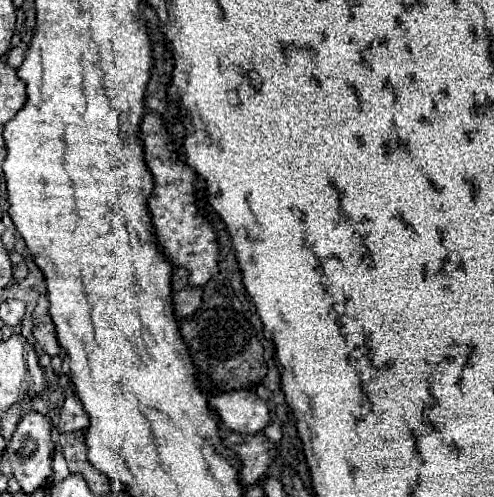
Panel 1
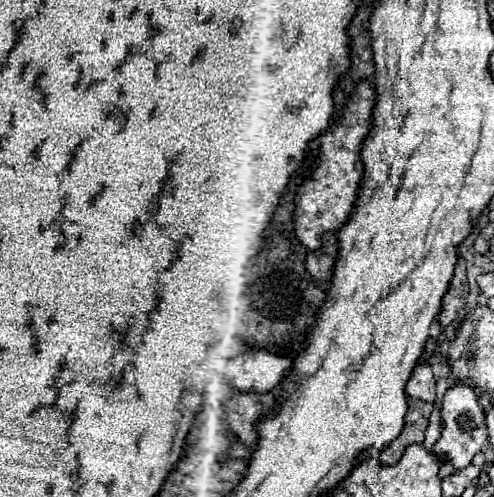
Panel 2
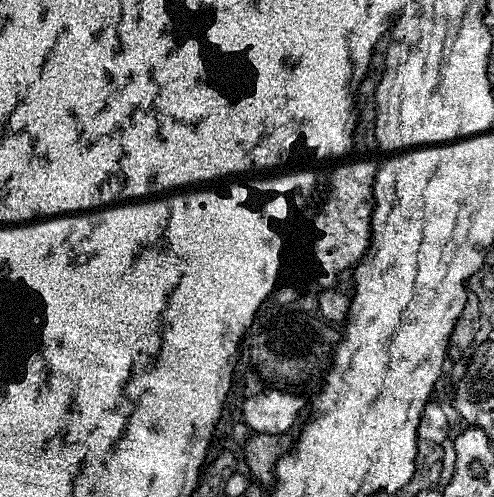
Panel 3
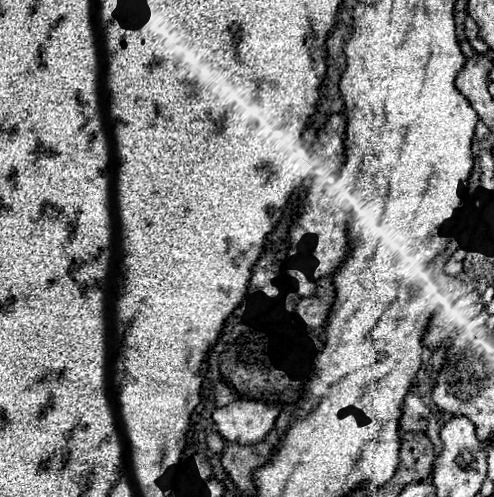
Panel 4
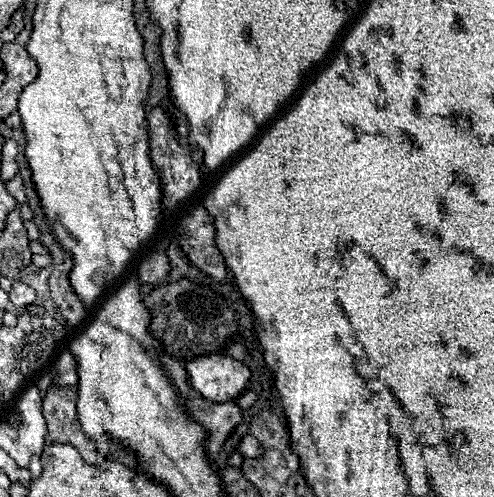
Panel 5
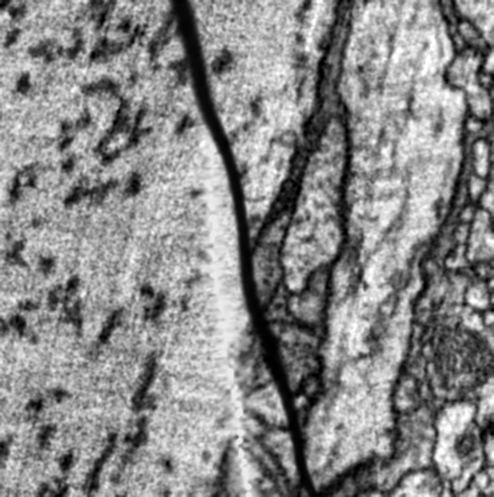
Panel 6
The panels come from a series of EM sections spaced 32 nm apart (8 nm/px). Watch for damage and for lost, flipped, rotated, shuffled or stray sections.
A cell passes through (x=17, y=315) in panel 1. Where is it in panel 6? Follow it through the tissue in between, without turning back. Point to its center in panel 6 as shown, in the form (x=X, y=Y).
(x=477, y=296)

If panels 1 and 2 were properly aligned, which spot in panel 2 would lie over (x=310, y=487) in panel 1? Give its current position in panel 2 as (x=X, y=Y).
(x=180, y=456)

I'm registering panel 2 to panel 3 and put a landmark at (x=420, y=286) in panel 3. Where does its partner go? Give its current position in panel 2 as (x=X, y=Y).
(x=410, y=249)

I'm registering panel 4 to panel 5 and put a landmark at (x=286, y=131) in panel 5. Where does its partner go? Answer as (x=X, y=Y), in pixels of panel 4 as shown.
(x=184, y=175)

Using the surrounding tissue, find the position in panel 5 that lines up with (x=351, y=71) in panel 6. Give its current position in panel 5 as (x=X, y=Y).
(x=131, y=60)

